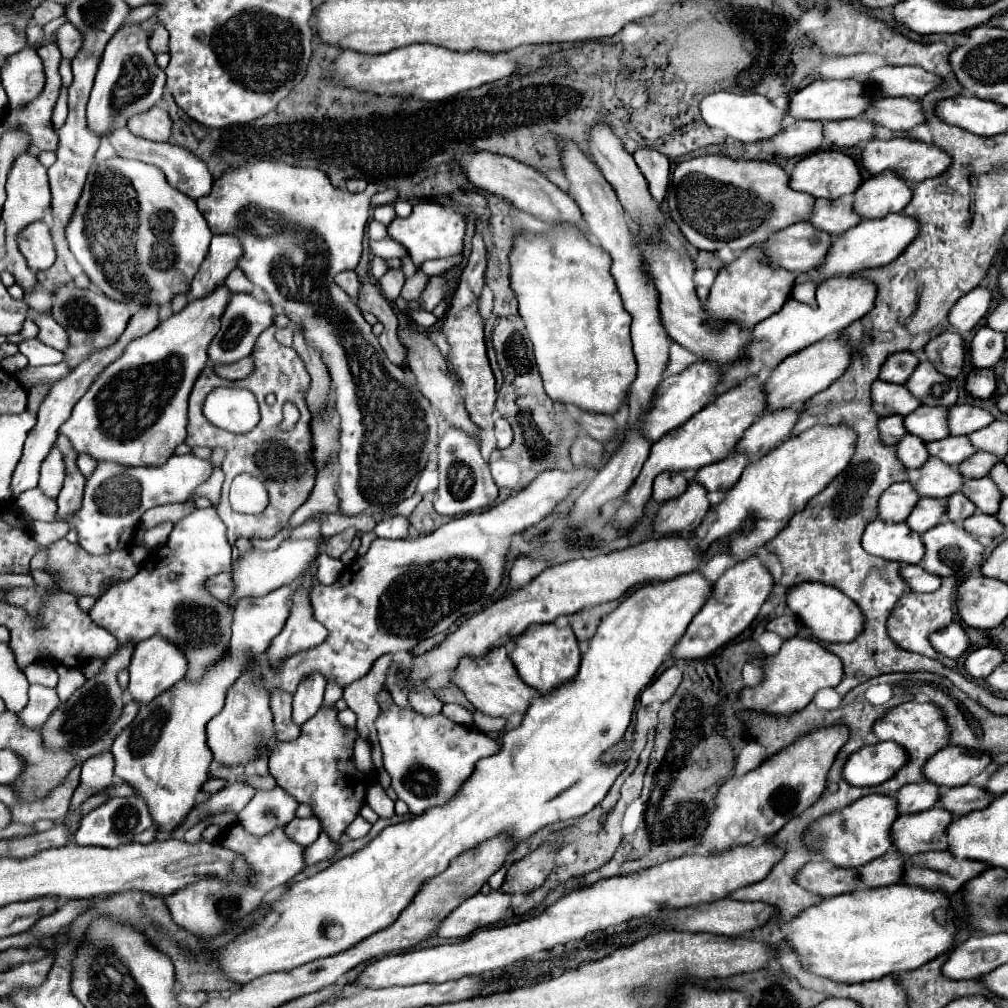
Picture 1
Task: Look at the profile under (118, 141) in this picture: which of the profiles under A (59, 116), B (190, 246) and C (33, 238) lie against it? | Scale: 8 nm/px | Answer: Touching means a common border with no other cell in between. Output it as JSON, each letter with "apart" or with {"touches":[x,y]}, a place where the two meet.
{"A":"apart","B":{"touches":[162,172]},"C":"apart"}

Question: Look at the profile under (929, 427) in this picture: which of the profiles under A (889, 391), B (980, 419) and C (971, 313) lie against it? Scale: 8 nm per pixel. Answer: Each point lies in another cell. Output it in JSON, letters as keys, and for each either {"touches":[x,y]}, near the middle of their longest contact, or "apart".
{"A":{"touches":[911,412]},"B":{"touches":[946,422]},"C":"apart"}

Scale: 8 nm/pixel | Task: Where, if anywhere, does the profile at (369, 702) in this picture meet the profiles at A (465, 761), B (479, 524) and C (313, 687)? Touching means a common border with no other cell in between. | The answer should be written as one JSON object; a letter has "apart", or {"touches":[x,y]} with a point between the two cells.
{"A":{"touches":[375,728]},"B":{"touches":[370,668]},"C":"apart"}

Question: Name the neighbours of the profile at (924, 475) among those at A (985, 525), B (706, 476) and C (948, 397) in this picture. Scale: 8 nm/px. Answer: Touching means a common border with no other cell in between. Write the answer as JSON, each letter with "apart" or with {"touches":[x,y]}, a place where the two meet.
{"A":"apart","B":"apart","C":"apart"}

